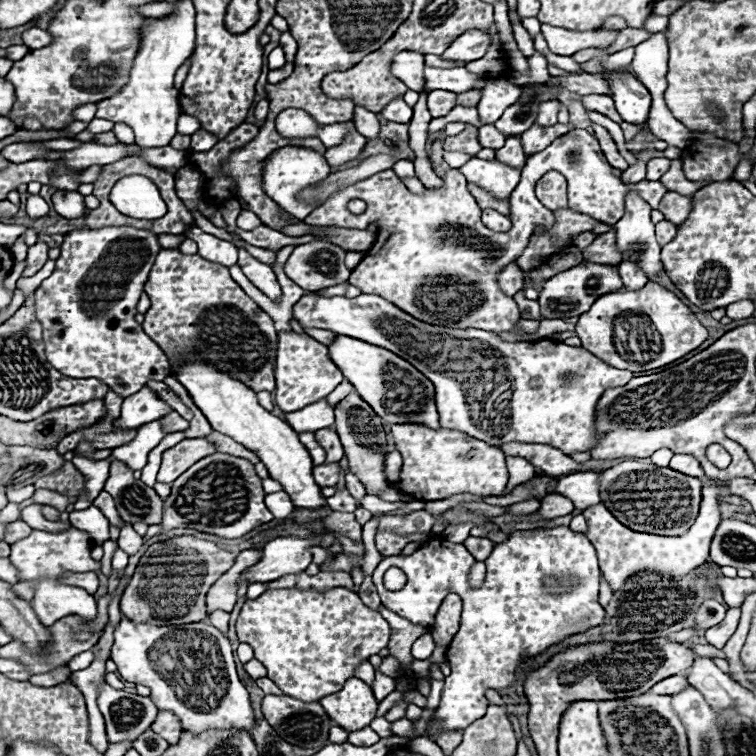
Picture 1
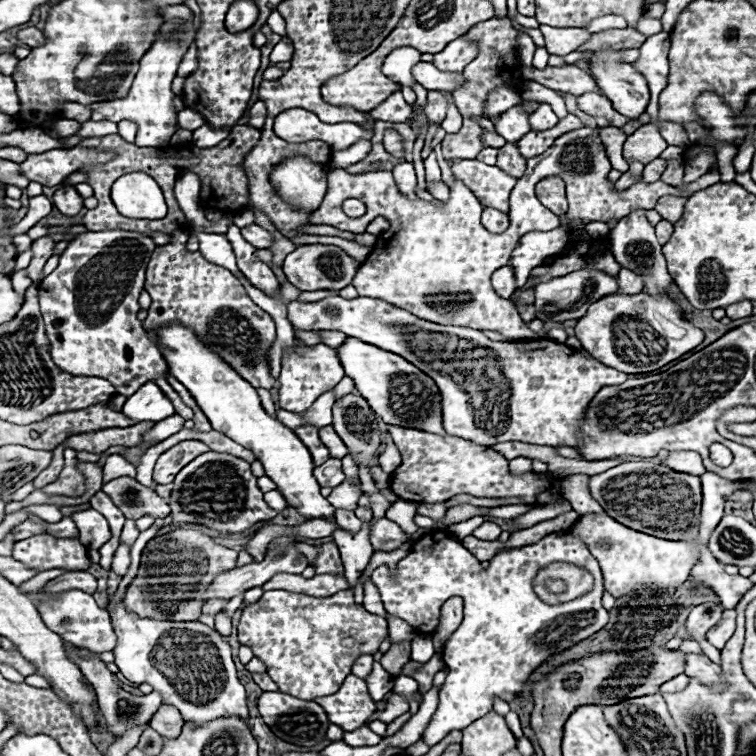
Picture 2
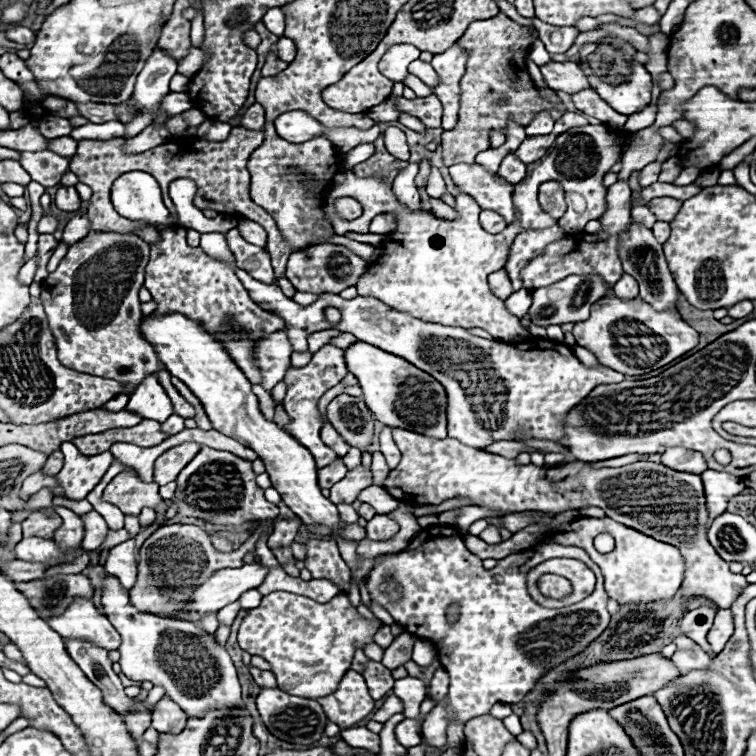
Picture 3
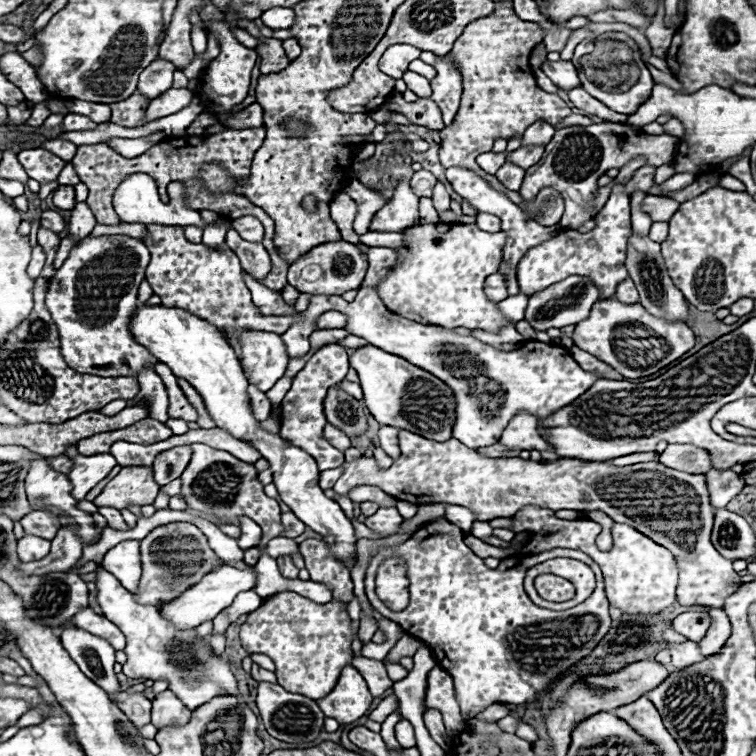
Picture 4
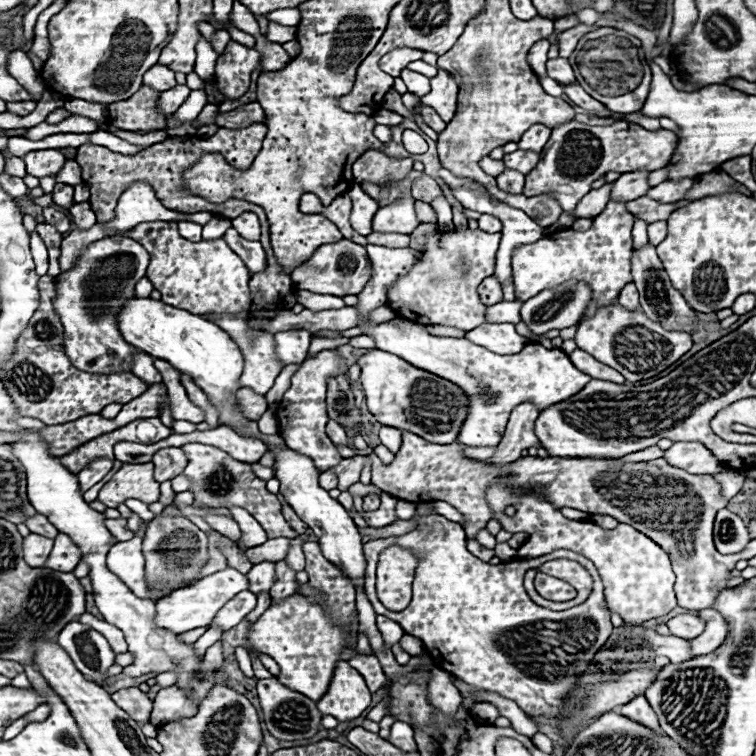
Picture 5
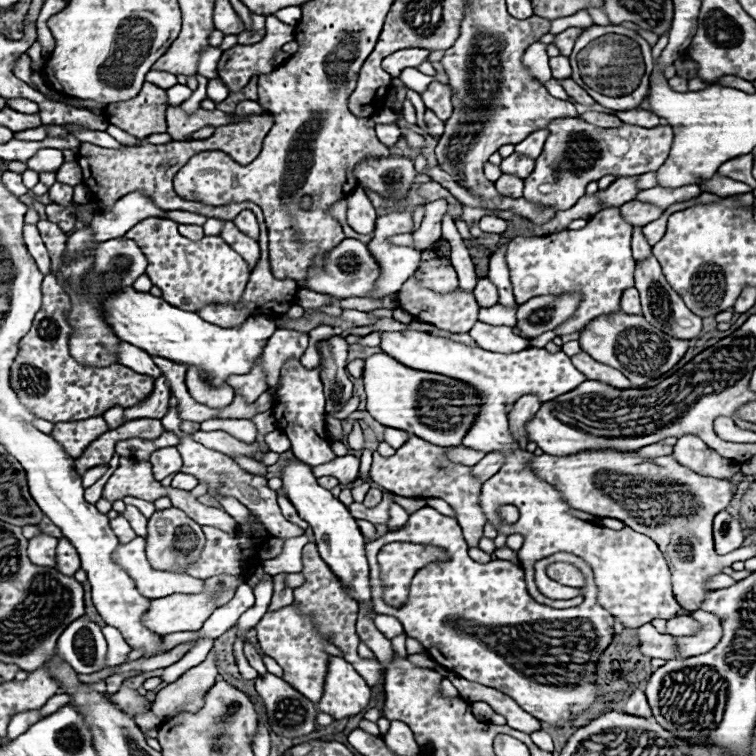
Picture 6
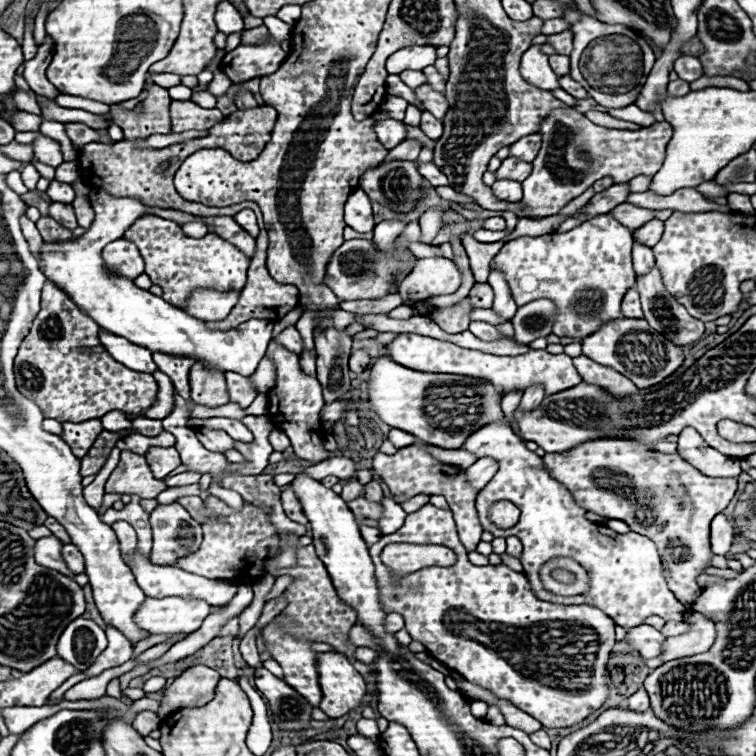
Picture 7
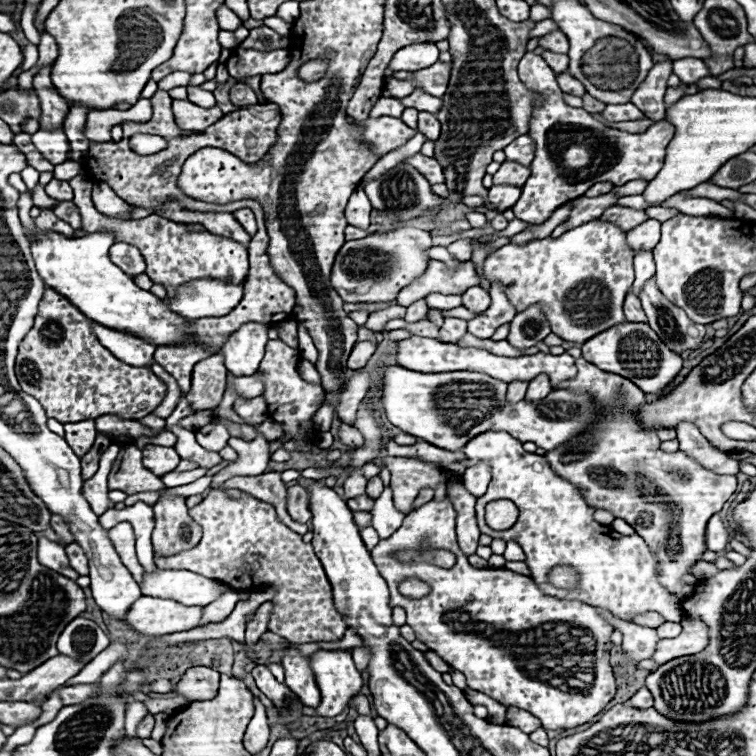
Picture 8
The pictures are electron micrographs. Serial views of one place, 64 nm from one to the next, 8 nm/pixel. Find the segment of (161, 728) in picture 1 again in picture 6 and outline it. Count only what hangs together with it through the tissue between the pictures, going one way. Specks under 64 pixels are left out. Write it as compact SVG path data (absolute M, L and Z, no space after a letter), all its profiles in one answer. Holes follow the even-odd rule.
M208 656L198 666L186 670L174 684L168 684L156 694L152 712L160 718L172 718L180 712L198 712L204 704L206 692L216 684L216 662Z

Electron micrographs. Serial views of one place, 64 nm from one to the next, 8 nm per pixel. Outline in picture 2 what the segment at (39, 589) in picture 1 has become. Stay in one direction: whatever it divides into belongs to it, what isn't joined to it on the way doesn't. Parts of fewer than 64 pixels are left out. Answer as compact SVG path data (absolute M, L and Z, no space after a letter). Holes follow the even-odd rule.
M38 534L16 542L12 556L40 572L55 568L88 568L88 550L80 544L80 540L62 540L50 534ZM76 590L76 598L50 598L50 600L40 602L38 612L40 612L44 624L50 630L54 630L56 634L60 634L66 642L80 646L80 648L88 648L92 652L114 650L116 634L112 630L110 616L104 614L104 610L98 608L98 604L94 602L92 596Z

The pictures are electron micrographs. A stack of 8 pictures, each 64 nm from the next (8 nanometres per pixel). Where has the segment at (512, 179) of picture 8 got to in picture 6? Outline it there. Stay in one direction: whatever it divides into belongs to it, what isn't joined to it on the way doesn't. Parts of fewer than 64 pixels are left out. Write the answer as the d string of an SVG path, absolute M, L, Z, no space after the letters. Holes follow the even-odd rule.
M514 152L512 156L508 156L508 158L502 160L500 168L502 168L502 174L514 172L514 176L522 176L522 180L524 180L524 178L530 176L530 172L534 170L534 160L530 160L530 158L526 158L526 156Z

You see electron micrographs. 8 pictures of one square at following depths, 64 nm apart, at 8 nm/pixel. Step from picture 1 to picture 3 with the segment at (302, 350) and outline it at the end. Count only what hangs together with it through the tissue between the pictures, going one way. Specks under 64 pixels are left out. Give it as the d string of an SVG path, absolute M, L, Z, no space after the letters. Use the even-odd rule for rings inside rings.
M326 344L318 352L314 352L314 356L312 356L308 366L304 366L304 368L290 368L286 372L286 376L284 376L288 392L286 392L284 400L282 400L282 406L284 406L286 414L292 418L292 422L286 424L284 430L290 432L290 436L294 436L302 446L306 446L310 450L312 456L316 458L316 466L318 468L330 466L332 462L336 462L340 458L340 456L336 456L336 452L332 448L328 448L321 440L320 428L322 428L324 420L322 420L322 414L318 410L318 400L320 400L320 396L326 390L330 390L332 386L342 382L346 372L348 370L346 370L346 360L344 360L344 350L338 348L338 346Z

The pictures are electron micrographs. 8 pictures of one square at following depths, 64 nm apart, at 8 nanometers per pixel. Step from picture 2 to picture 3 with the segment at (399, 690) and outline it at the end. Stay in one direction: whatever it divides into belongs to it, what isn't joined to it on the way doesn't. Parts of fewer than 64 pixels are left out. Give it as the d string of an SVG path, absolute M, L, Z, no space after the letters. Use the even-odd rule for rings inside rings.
M407 676L395 680L392 692L402 700L406 718L420 718L420 704L426 698L426 684L420 678Z

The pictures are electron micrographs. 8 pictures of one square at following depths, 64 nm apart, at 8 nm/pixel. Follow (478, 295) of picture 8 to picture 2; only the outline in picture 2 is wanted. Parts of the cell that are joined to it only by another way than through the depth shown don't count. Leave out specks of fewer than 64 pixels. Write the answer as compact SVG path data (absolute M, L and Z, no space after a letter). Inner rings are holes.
M502 266L498 268L498 272L492 274L492 286L498 292L498 296L502 298L510 298L516 292L516 284L514 284L514 272L510 266Z

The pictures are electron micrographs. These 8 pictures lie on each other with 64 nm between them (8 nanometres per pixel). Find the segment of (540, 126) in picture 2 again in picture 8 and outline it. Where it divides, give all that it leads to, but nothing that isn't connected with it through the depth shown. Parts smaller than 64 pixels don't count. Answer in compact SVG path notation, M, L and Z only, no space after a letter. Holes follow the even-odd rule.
M518 136L518 140L514 140L504 148L504 154L506 154L506 160L518 160L518 164L530 166L534 158L534 142L528 136Z

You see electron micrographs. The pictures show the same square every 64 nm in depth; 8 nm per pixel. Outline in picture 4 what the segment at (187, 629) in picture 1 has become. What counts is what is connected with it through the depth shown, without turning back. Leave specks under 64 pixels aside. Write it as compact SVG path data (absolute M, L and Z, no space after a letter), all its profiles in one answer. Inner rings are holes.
M96 562L96 588L98 604L102 616L116 624L126 636L126 664L124 674L130 678L150 678L150 680L168 680L170 690L186 704L186 708L196 710L198 706L210 702L218 694L238 694L236 678L230 672L226 656L212 656L210 646L202 638L194 636L194 630L178 630L158 616L158 610L150 604L138 604L134 594L128 592L110 572L102 568L102 562Z

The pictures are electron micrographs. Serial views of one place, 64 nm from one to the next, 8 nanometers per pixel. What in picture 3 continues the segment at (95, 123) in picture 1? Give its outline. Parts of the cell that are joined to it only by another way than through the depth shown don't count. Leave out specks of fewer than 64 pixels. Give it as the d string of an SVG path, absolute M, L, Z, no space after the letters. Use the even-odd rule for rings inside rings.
M104 122L104 124L86 124L80 128L74 128L70 132L70 138L76 142L80 140L112 140L112 138L126 138L126 128L120 122Z

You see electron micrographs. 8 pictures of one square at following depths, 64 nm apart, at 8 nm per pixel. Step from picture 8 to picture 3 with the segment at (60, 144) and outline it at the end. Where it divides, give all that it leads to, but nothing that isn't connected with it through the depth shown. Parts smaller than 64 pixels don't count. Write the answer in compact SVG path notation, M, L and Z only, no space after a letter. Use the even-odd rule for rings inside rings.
M50 150L40 152L22 152L19 160L34 182L40 182L44 188L56 186L62 178L62 174L68 170L70 160L62 158Z

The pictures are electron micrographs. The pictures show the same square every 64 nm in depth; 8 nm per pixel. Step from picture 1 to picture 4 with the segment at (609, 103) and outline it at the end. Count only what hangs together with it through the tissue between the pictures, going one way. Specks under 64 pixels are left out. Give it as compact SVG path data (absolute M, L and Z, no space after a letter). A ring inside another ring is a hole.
M572 88L572 90L568 90L568 96L570 96L570 100L574 102L576 108L584 110L590 116L598 116L606 122L626 122L626 118L628 118L628 116L622 116L622 114L606 108L600 100L590 96L584 88Z

